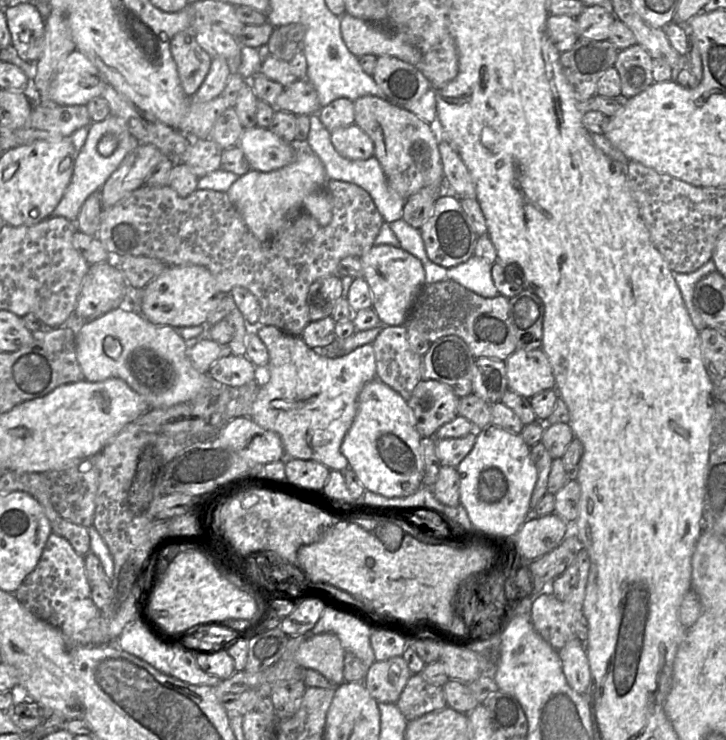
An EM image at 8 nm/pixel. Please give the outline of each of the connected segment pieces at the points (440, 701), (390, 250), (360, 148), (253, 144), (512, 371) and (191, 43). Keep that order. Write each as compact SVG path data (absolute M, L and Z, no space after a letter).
M412 674L395 703L407 721L447 706L441 687L427 683L421 674Z
M373 245L359 258L363 278L368 283L373 296L372 309L384 326L405 325L413 303L425 283L422 263L415 256L391 245Z
M356 124L338 128L330 133L335 150L350 160L366 160L374 155L371 138Z
M258 126L244 129L237 146L243 151L251 169L270 172L288 165L294 158L295 147Z
M541 348L518 349L505 361L508 389L531 399L538 393L555 388L550 362Z
M191 30L177 33L171 39L170 50L182 88L188 96L193 96L210 70L212 57L197 43Z

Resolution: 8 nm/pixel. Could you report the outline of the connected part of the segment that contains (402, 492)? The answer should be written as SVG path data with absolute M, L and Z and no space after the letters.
M376 378L366 383L358 396L357 413L340 451L365 490L386 498L400 498L414 494L422 486L421 439L407 402Z

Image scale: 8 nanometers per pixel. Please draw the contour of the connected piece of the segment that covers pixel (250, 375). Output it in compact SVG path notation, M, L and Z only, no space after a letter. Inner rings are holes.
M227 354L209 368L212 380L231 387L240 387L257 380L257 367L246 355Z

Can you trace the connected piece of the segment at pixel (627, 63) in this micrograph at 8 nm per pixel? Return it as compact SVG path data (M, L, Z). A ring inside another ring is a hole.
M638 43L620 50L614 64L621 79L621 99L629 99L654 83L653 58Z

